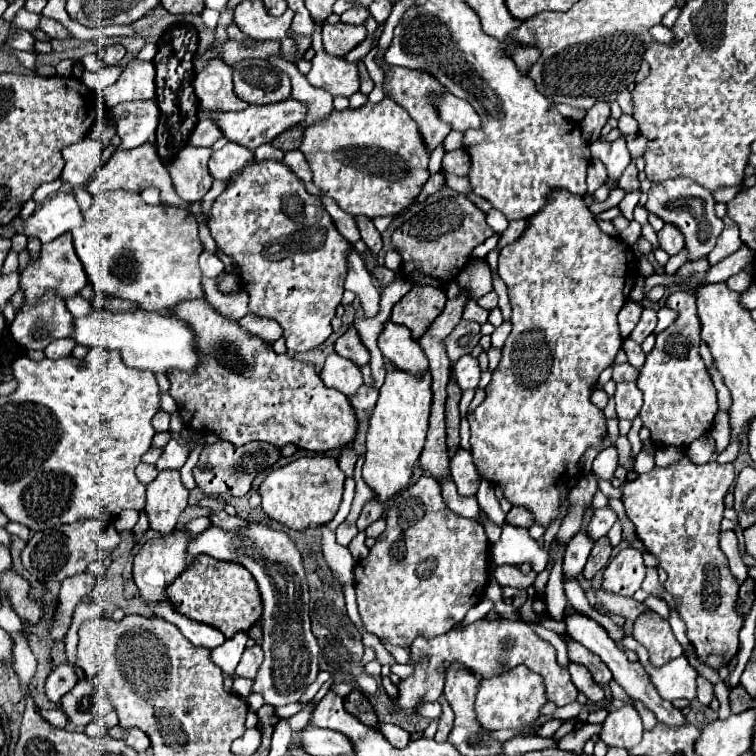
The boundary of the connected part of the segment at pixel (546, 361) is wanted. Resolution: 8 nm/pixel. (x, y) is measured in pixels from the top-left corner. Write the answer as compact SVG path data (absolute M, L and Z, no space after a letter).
M557 189L557 193L553 193L553 197L549 197L549 205L545 205L545 209L541 209L541 213L535 213L533 217L527 219L527 229L521 233L521 237L515 243L503 247L501 253L499 253L499 267L497 267L497 271L499 271L499 275L505 281L507 291L509 291L509 301L511 301L511 309L513 309L513 317L511 317L513 331L511 331L511 335L507 337L507 341L505 341L505 345L501 349L499 367L493 371L491 383L485 389L487 391L487 399L473 413L469 413L469 425L471 425L471 441L469 443L471 443L473 463L475 463L477 471L479 471L479 475L483 479L489 479L493 485L501 487L505 499L511 505L525 507L527 511L531 511L535 523L545 527L545 529L557 519L561 503L565 501L567 493L575 487L575 483L581 479L581 467L579 467L581 457L585 455L585 451L589 447L601 445L605 435L607 435L607 419L605 419L603 411L591 403L589 397L591 397L591 393L593 393L593 389L597 385L599 373L603 369L607 369L615 361L615 355L617 355L617 351L623 345L623 339L621 339L619 327L617 327L617 313L619 313L621 305L627 301L629 291L633 287L633 283L629 279L635 273L633 271L635 267L637 267L637 259L633 255L633 249L627 243L623 243L621 239L605 235L597 227L595 215L585 205L585 199L577 197L573 193L565 193L565 189Z

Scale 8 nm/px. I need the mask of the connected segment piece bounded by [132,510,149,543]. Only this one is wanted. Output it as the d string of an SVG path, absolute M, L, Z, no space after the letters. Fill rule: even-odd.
M144 510L140 511L139 513L139 520L137 524L133 528L133 533L135 535L136 543L143 537L144 533L149 529L149 521L148 516Z

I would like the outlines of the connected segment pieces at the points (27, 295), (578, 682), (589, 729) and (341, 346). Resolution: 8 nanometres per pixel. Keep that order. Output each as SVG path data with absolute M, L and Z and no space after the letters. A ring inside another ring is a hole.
M71 233L57 237L53 243L43 243L39 257L29 259L29 265L25 267L25 271L21 271L21 291L23 291L25 305L35 305L37 301L41 301L45 291L51 291L51 289L61 299L75 297L87 283L89 283L89 277L85 273L85 267L79 261L79 257L75 255Z
M569 661L569 667L567 667L567 669L569 669L571 677L573 677L575 687L577 687L579 691L583 691L589 701L603 701L603 691L601 691L601 687L593 681L591 673L589 673L583 665L577 665L577 663Z
M587 723L571 733L567 733L563 739L559 739L559 749L565 751L573 751L573 753L581 753L581 747L587 739L591 739L593 735L601 733L601 723Z
M351 327L347 333L343 333L337 341L335 341L335 351L341 357L347 357L351 361L355 361L357 365L365 365L369 363L369 351L367 347L361 343L359 333L355 327Z

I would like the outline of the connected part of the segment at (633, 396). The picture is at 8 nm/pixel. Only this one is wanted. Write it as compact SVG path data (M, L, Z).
M619 383L617 391L615 391L617 417L619 419L635 419L643 405L641 397L643 397L643 393L639 391L639 387L635 383Z

